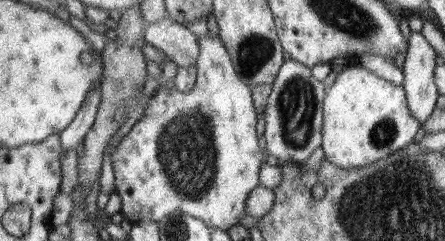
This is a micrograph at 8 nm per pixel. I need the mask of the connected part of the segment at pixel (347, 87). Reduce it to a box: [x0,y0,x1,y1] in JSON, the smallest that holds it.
[322,67,422,169]

